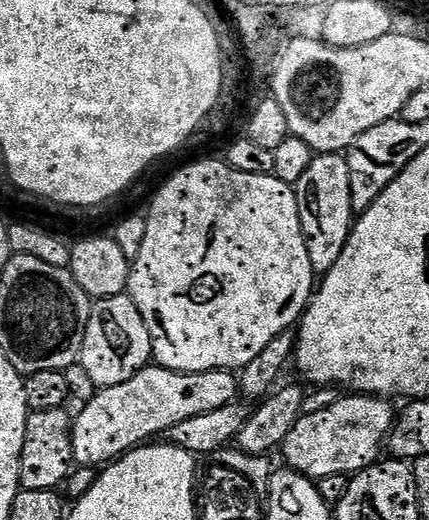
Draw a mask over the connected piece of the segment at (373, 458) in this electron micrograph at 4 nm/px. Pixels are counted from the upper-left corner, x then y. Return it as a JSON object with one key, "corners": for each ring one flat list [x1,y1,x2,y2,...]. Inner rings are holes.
{"corners":[[350,393,338,398,330,408,321,409,318,413,302,415,298,418,291,431,280,446,280,452,286,458,285,466,292,471,298,471,315,481,330,479,333,475,353,476,379,462,384,451,386,436,390,434,390,428,394,426,396,418,395,408,390,408,385,398,365,393]]}

